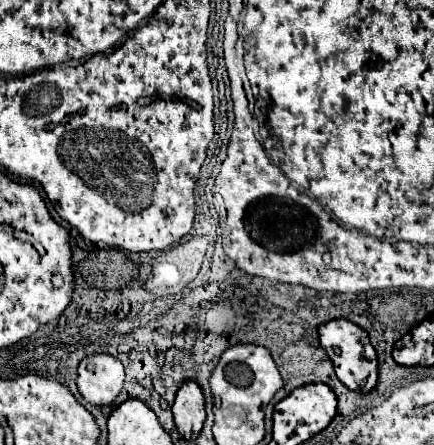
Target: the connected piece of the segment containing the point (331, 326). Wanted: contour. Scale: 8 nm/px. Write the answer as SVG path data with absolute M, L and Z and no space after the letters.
M335 318L335 320L329 320L319 326L319 340L321 340L323 350L333 360L337 378L347 388L351 388L355 392L369 392L377 384L377 374L379 374L377 354L363 328L359 328L357 324L345 320L345 318Z

